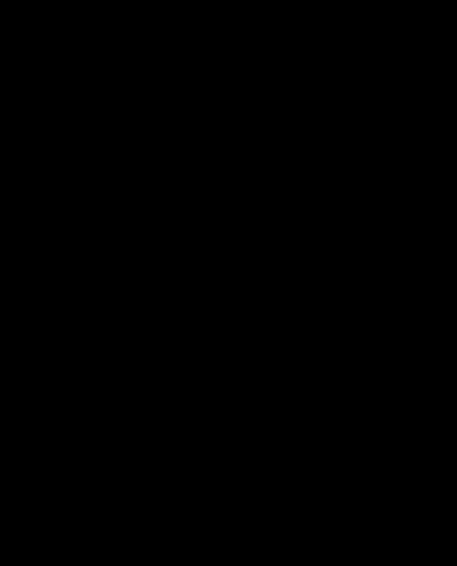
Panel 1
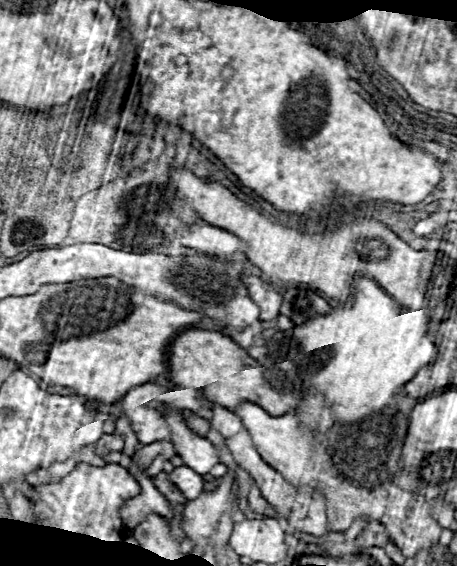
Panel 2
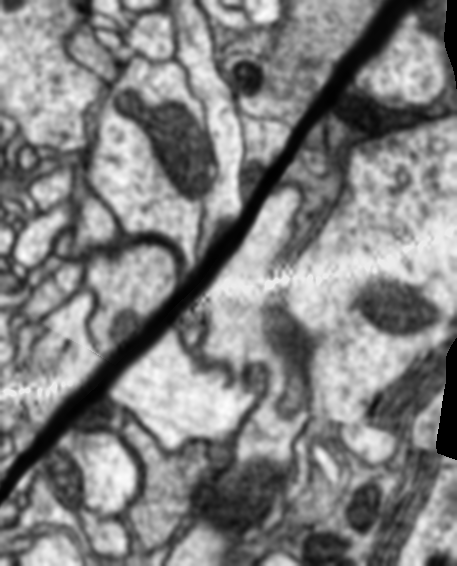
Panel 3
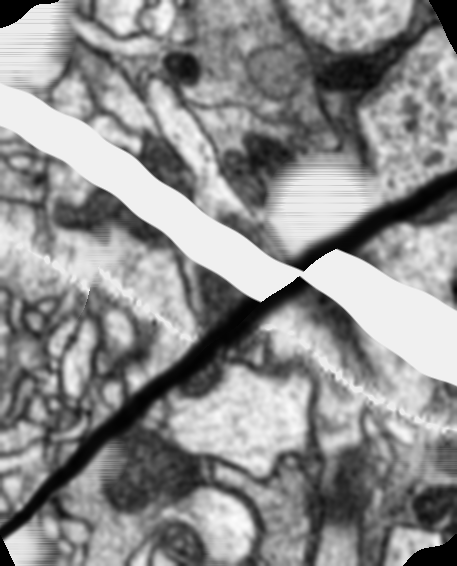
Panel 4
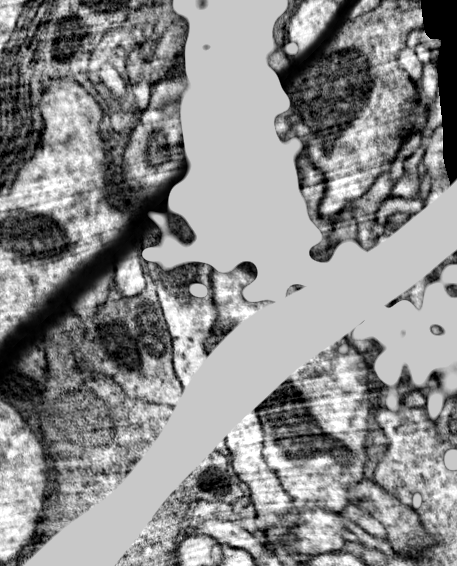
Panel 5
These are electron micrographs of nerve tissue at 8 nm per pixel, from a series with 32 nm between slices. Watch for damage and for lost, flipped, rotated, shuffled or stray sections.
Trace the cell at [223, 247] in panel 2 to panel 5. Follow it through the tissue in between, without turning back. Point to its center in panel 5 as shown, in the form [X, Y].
[129, 280]

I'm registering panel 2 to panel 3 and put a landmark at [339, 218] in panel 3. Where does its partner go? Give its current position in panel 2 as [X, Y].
[207, 132]

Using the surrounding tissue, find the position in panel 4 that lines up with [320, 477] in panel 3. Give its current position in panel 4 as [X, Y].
[399, 445]

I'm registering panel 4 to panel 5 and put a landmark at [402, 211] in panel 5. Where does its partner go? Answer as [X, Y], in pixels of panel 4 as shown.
[66, 428]

